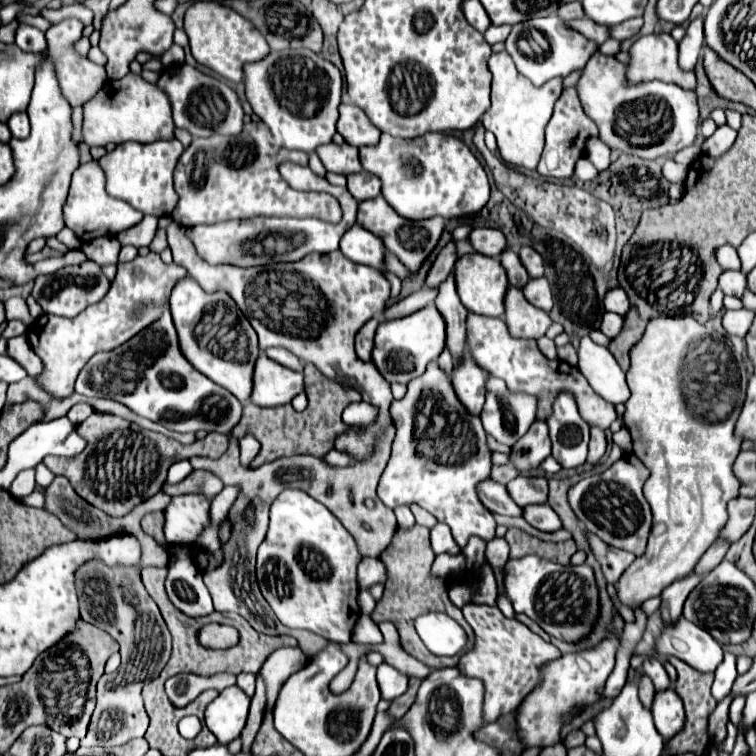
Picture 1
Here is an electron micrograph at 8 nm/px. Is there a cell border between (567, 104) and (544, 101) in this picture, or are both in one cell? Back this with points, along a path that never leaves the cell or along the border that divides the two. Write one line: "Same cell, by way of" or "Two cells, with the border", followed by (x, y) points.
Two cells, with the border (536, 170), (545, 147), (546, 127), (553, 115), (555, 104), (561, 97), (562, 91)

